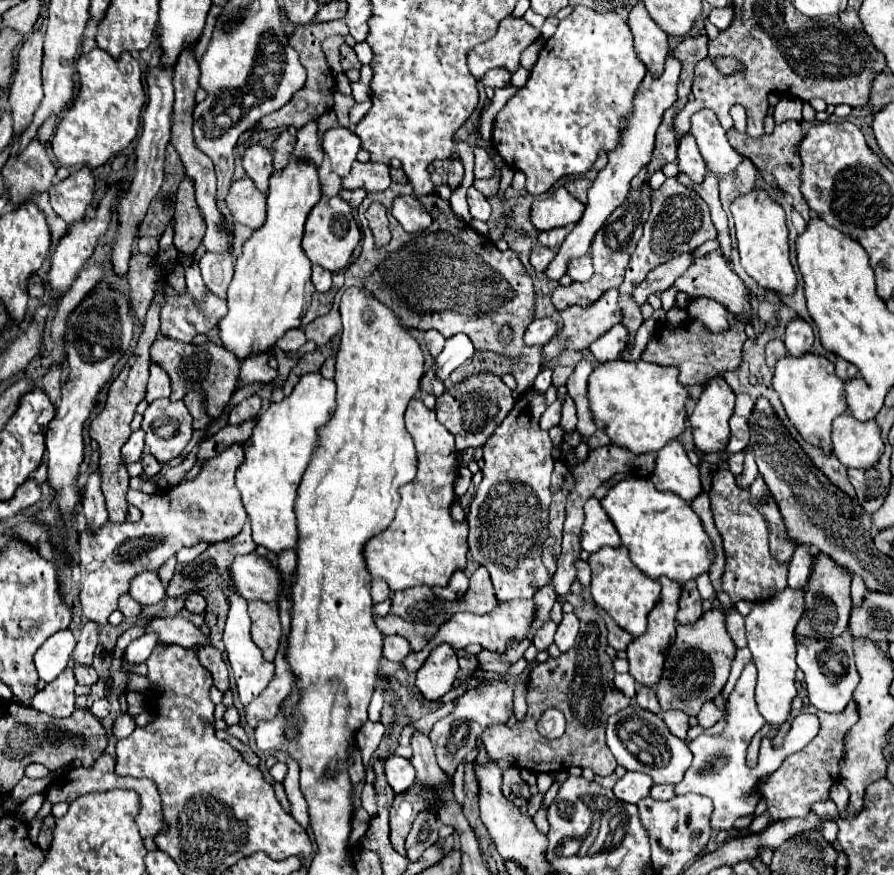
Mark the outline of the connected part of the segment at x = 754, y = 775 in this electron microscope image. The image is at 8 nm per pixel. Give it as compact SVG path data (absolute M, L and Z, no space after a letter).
M750 662L742 676L736 682L736 688L732 690L728 698L728 718L726 728L722 736L708 736L700 734L690 742L690 750L694 754L694 760L690 768L684 774L684 780L676 784L676 794L702 794L712 798L714 812L712 812L712 828L714 830L730 830L734 826L734 820L740 816L748 816L754 812L758 804L758 794L752 794L752 788L756 780L766 774L762 770L754 770L746 766L746 748L752 740L752 736L764 726L764 720L760 718L760 712L756 710L754 702L754 686L756 686L756 666Z

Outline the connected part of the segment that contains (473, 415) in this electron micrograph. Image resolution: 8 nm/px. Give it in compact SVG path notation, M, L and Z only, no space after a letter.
M482 370L478 374L464 378L454 388L446 390L436 400L434 412L436 412L438 422L456 436L456 450L462 452L466 448L484 446L484 442L492 436L492 432L508 416L508 412L514 408L514 404L516 404L516 400L512 398L512 390L498 376Z

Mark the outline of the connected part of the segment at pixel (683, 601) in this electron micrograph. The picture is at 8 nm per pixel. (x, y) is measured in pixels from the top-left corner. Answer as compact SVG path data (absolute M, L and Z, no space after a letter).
M694 582L682 588L682 596L678 604L680 604L680 610L678 610L676 620L680 624L694 624L702 616L702 596L696 590Z

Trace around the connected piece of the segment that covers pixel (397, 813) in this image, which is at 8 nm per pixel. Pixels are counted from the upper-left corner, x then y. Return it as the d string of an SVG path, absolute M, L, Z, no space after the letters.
M408 790L404 794L398 794L392 802L392 808L390 808L390 842L392 842L394 850L402 856L406 856L404 840L406 840L408 830L412 826L412 818L416 818L416 814L420 810L424 810L424 806L436 808L436 804L430 804L426 798L422 798L418 794L418 790Z

